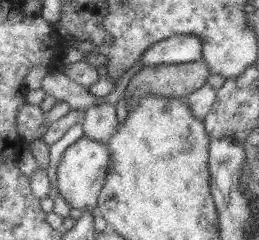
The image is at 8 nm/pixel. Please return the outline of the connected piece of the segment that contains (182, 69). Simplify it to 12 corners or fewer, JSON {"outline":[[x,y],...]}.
{"outline":[[203,59],[143,67],[124,91],[185,98],[207,83]]}

